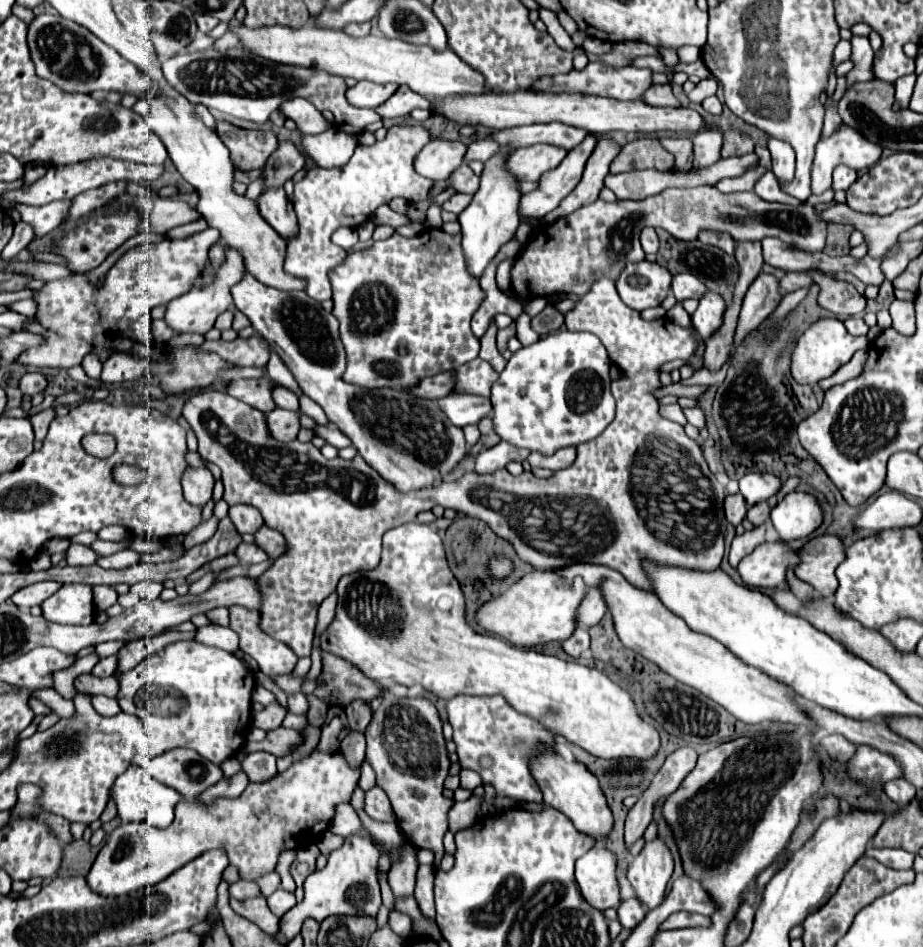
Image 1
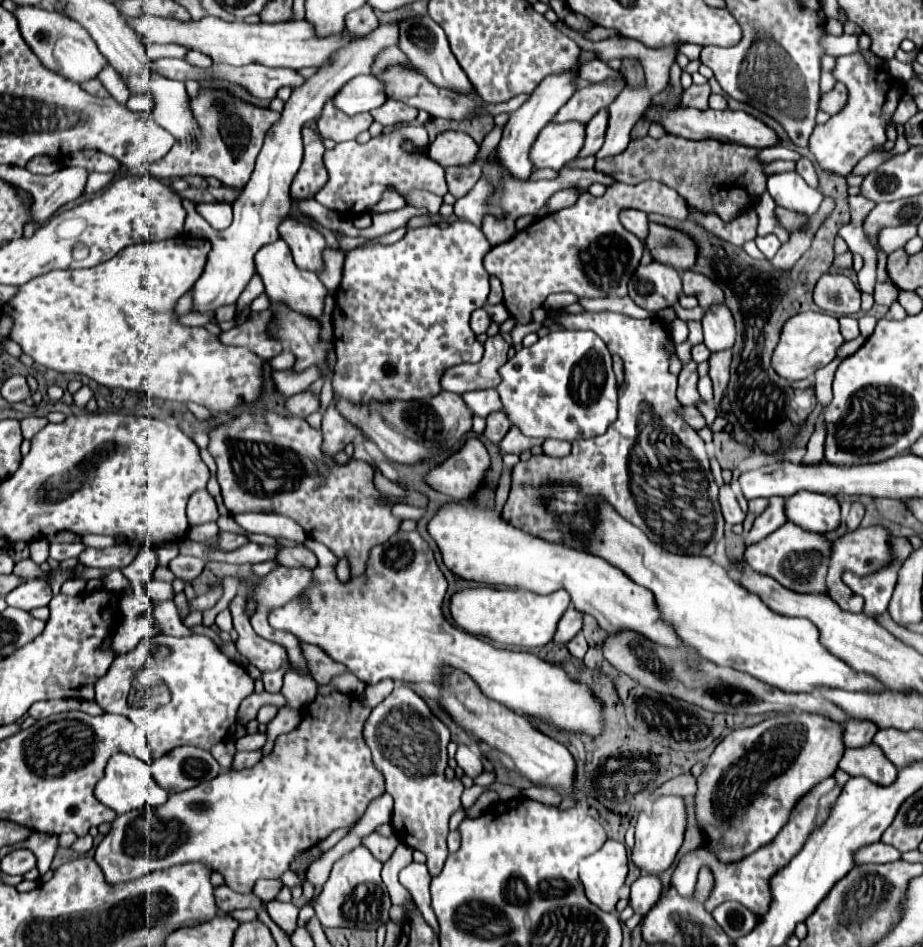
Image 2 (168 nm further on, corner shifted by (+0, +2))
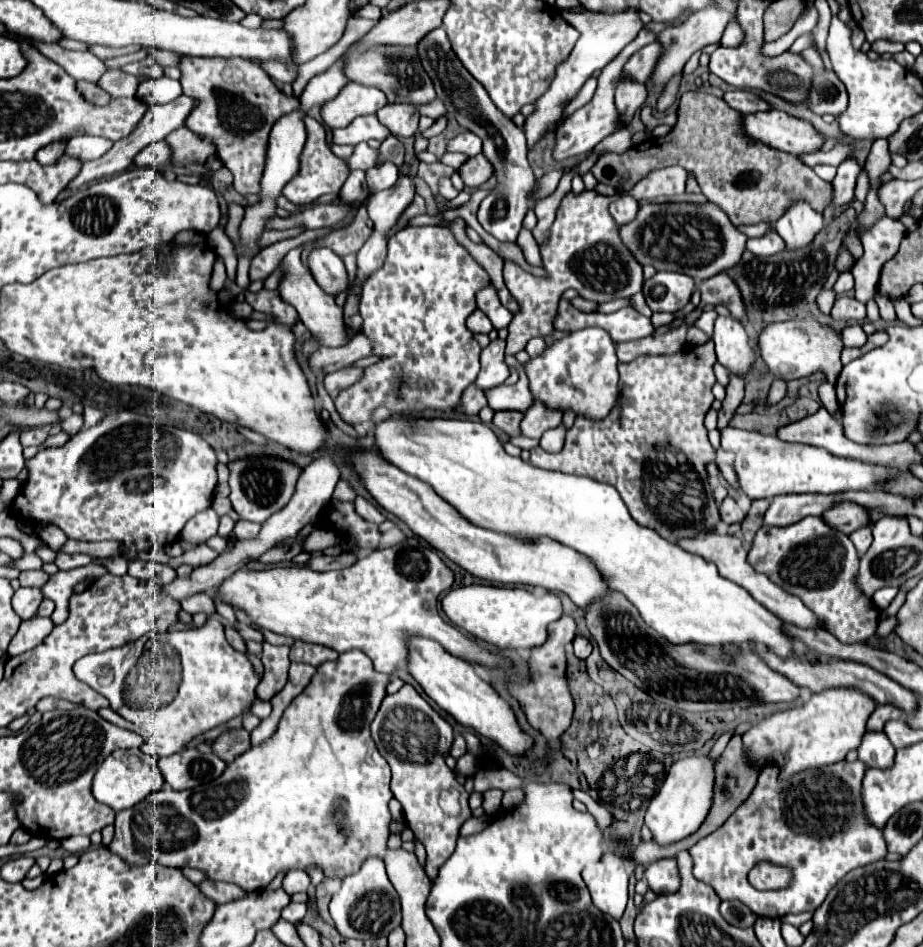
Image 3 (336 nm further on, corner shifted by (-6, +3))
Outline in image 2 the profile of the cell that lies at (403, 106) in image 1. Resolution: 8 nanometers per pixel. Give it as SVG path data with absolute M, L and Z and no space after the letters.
M389 99L385 105L373 109L371 115L383 127L395 127L395 125L401 125L401 123L413 123L417 119L417 109L413 109L413 107L409 107L401 101Z

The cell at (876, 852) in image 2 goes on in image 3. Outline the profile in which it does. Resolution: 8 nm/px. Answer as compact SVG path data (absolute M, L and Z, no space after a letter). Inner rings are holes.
M843 760L835 766L825 766L823 770L807 770L807 774L795 774L795 778L787 782L779 782L779 774L775 774L775 770L763 770L751 796L727 818L727 822L689 850L693 858L693 876L697 880L709 882L721 900L741 900L763 918L781 918L789 912L813 912L847 872L887 856L887 842L881 830L875 830L875 826L863 818L863 802L859 800L863 772L865 766L859 760ZM759 862L771 862L789 868L793 872L793 882L781 890L753 888L747 876Z

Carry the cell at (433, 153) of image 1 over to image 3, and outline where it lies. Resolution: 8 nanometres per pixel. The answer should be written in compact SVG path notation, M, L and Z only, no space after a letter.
M461 132L447 142L447 152L461 152L461 154L467 154L469 158L473 158L481 152L481 142L475 134Z

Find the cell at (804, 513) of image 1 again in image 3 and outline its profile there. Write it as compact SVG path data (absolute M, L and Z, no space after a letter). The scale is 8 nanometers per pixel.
M833 502L831 510L825 510L821 518L827 526L841 530L843 534L851 534L851 530L869 524L867 510L855 502Z

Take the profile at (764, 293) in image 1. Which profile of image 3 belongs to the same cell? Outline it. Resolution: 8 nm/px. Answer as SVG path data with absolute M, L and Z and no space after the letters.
M843 160L839 170L837 170L837 176L835 180L831 182L833 186L833 196L831 196L831 202L825 206L823 210L823 218L825 218L825 224L831 224L833 218L835 218L835 210L849 204L853 200L853 190L855 190L855 180L859 176L861 168L855 160Z

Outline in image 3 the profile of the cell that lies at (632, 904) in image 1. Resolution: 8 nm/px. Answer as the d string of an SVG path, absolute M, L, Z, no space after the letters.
M665 858L647 866L643 880L649 884L649 890L657 896L671 894L679 888L679 872L675 866L675 858Z

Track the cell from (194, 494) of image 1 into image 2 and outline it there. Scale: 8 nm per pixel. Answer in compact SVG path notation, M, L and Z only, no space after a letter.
M205 489L191 495L189 505L187 505L187 519L189 519L191 527L217 521L217 517L219 517L219 513L217 513L215 499Z

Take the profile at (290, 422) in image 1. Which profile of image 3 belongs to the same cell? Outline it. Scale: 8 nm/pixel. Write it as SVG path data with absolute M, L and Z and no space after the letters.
M343 368L343 370L331 372L331 374L327 374L327 378L323 380L323 386L325 386L325 390L327 390L327 394L329 394L331 398L337 398L339 390L343 390L343 388L351 386L353 382L357 382L361 372L363 372L361 368Z

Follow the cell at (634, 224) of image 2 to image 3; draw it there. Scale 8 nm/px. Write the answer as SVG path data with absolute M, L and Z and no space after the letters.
M623 196L619 200L615 200L611 206L609 206L609 212L611 216L615 218L615 222L619 226L625 226L627 222L633 222L637 218L637 212L639 212L639 202L631 196Z

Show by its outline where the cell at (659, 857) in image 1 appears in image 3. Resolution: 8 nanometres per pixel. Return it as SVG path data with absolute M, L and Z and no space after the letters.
M691 756L675 762L645 812L645 826L653 834L653 842L667 846L693 834L705 820L713 796L713 760L707 756Z

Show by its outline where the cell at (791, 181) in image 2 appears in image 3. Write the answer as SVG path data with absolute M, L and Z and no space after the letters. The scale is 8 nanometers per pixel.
M793 198L785 214L775 224L779 236L785 240L785 248L803 248L823 228L823 216L811 208L803 198Z

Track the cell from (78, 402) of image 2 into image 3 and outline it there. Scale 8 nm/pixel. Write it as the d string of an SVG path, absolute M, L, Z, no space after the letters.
M75 412L71 416L67 416L67 418L61 420L61 428L65 432L69 432L69 434L75 434L81 426L83 426L83 416L81 414L75 414Z

